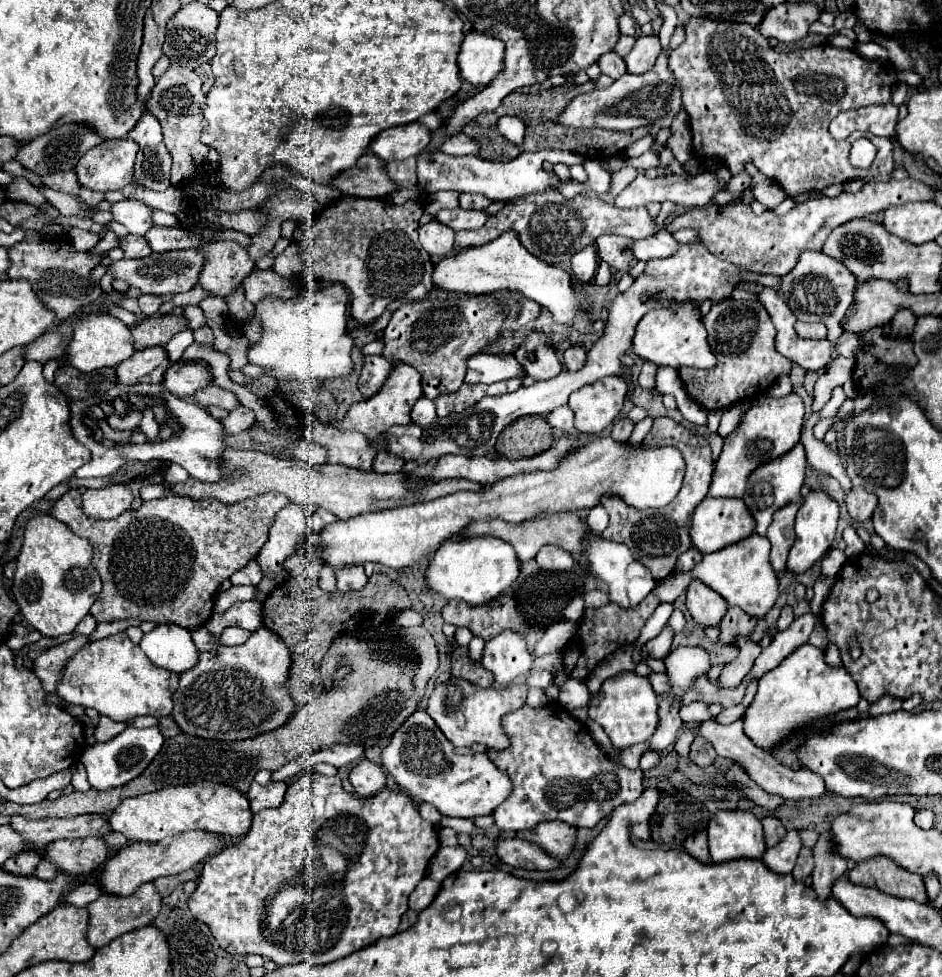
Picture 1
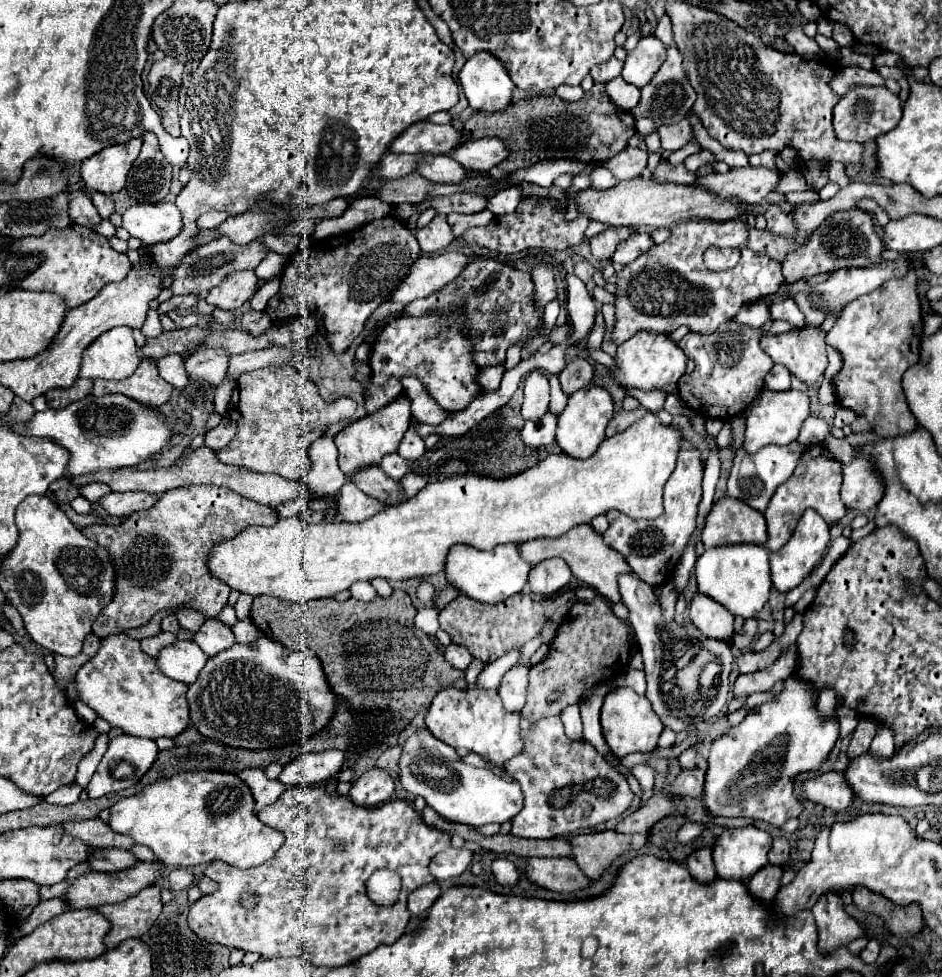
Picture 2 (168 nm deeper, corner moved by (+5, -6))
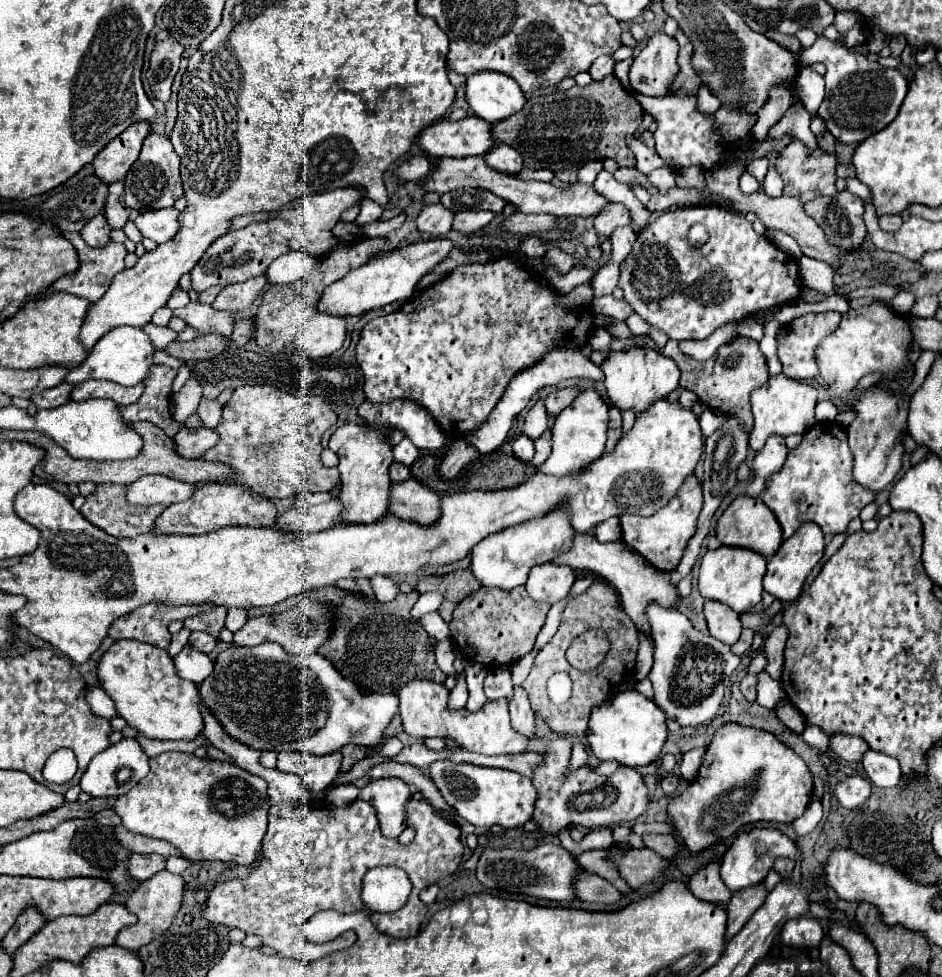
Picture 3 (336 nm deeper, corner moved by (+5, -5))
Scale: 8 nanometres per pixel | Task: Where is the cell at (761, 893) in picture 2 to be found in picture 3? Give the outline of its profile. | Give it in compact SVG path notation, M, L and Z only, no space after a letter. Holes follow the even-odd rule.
M757 884L751 886L749 890L741 890L737 894L731 896L729 904L727 904L727 914L729 914L729 922L727 922L727 938L733 938L743 924L747 924L747 920L757 912L757 908L765 902L767 898L767 888L765 884Z

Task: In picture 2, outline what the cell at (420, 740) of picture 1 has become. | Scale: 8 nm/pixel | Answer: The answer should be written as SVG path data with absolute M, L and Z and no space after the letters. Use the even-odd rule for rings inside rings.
M425 729L405 741L399 767L403 787L413 795L421 795L447 821L483 827L487 823L511 821L523 809L523 791L503 767L465 763L453 747L433 739Z

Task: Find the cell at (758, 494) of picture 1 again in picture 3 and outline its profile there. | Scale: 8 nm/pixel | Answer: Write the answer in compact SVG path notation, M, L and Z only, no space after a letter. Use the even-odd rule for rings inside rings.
M771 436L765 442L765 446L753 458L753 468L751 468L753 476L751 476L747 490L745 490L747 496L759 498L763 494L769 478L783 468L787 452L789 450L785 446L785 438L781 438L781 436Z

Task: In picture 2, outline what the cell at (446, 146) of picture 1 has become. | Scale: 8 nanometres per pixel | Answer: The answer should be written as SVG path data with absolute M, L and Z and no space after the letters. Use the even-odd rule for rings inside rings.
M499 137L477 139L477 141L463 141L459 149L451 155L467 169L473 171L491 171L495 165L509 157L509 147Z

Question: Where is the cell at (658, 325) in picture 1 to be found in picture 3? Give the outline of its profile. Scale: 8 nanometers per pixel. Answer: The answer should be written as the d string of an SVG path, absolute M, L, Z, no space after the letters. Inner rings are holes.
M629 348L629 350L617 350L611 352L605 362L601 364L601 370L605 374L605 388L607 396L619 410L633 408L635 412L641 412L649 408L655 400L665 398L669 392L673 392L679 386L679 366L673 364L673 358L663 356L659 350L653 348Z

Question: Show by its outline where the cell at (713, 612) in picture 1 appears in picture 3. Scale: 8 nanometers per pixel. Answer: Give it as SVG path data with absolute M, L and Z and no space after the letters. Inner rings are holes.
M707 600L703 606L707 624L709 624L709 634L725 644L735 644L741 636L741 622L739 622L739 614L733 612L729 606L715 602L715 600Z

